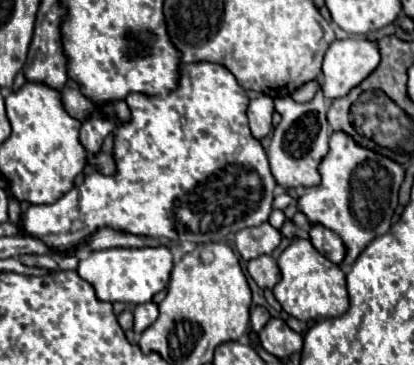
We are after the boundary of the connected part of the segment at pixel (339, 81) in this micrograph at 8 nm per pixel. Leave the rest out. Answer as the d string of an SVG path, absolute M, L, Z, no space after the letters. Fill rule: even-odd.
M367 36L335 40L323 60L323 94L325 98L339 98L361 84L379 64L379 48Z

